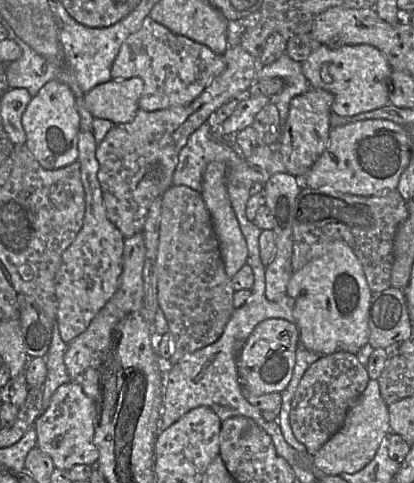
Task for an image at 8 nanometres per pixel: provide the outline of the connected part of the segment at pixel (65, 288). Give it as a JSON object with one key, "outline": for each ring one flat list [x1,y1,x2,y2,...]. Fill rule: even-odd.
{"outline":[[80,130,77,160,85,192,84,222,74,241,63,252,54,279,59,333,67,344,89,327,93,318,112,298,119,287,123,271,125,238,107,217,98,181,99,162,96,158,96,149,93,131]]}

